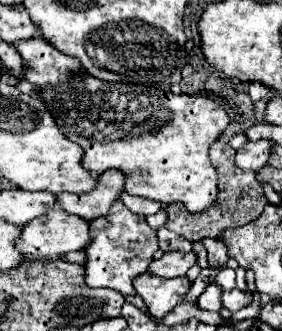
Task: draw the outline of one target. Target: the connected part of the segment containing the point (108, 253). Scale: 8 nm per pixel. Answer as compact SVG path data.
M120 200L112 204L106 216L100 216L90 222L90 244L84 248L86 262L84 262L84 282L92 288L112 288L124 296L136 294L132 280L146 272L148 264L152 262L154 252L158 250L156 230L146 224L144 216L132 214Z

